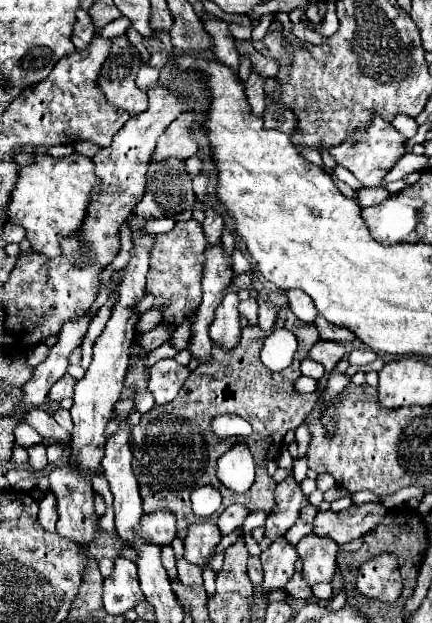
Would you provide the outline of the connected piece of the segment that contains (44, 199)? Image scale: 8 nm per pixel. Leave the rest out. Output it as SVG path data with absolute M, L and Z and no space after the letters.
M46 153L37 155L34 165L20 169L20 177L8 205L8 221L26 229L26 239L32 243L34 251L48 259L60 257L60 239L78 235L86 221L92 193L100 183L100 177L94 173L92 159L78 153L70 157L52 157Z

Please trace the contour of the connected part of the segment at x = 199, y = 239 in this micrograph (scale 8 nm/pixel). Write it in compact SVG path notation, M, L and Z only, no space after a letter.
M194 219L178 221L172 231L156 235L156 243L150 253L146 291L156 297L154 305L164 305L164 303L168 305L168 309L164 309L164 319L174 325L180 325L182 319L188 315L188 311L196 309L202 301L200 279L204 269L204 249L206 249L204 229Z

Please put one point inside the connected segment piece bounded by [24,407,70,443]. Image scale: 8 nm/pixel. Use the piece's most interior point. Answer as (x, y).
(43, 423)

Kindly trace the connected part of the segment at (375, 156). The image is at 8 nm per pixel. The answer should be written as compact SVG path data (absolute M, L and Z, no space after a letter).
M372 113L372 121L368 125L362 125L358 129L354 129L350 133L352 141L346 141L338 147L330 149L330 155L334 157L334 161L342 167L346 167L348 171L352 171L356 175L356 179L364 185L364 187L378 187L382 177L394 167L394 163L404 155L404 143L406 137L402 137L402 133L398 133L388 121L384 121L380 115Z

